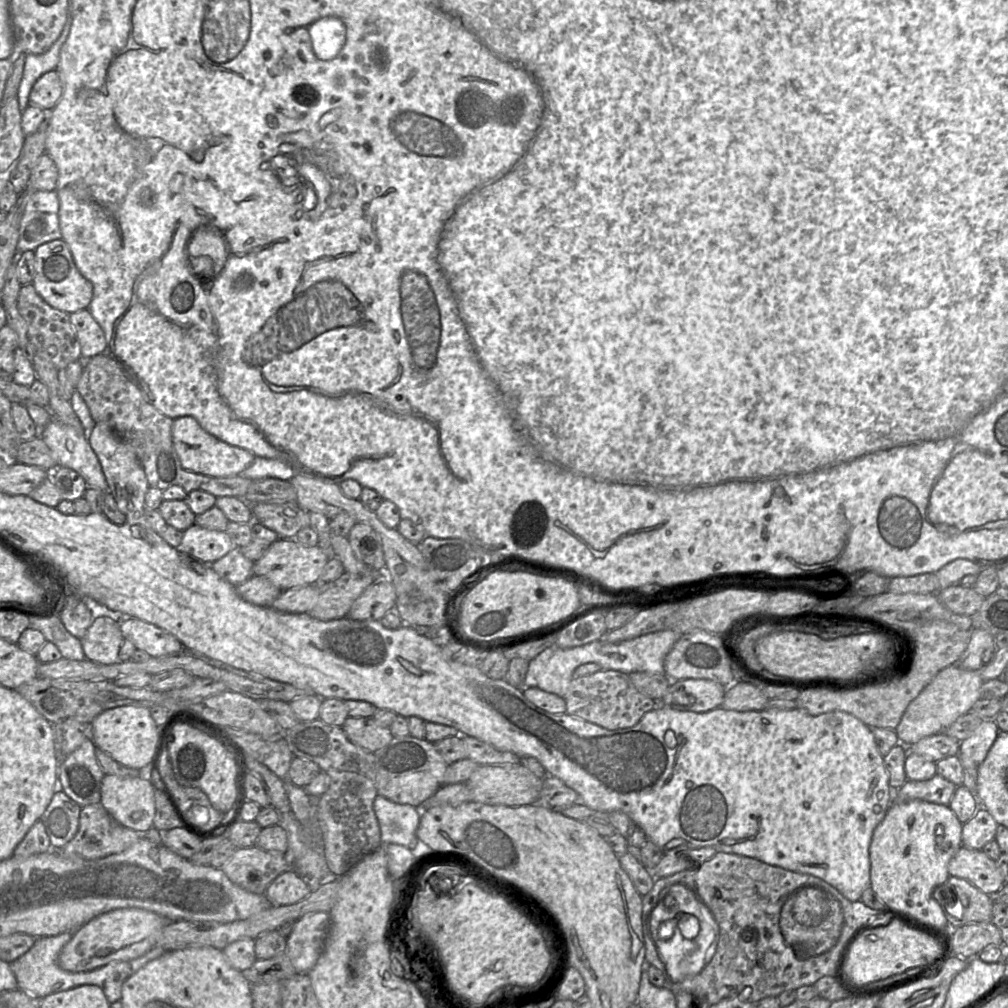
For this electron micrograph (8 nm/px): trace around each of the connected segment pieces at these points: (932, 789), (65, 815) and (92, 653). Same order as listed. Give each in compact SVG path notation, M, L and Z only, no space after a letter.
M936 774L929 780L908 780L894 791L893 802L924 800L927 802L949 805L957 786Z
M59 788L54 793L40 818L49 836L51 849L60 850L75 836L79 827L81 808Z
M96 615L80 641L86 659L109 665L118 662L118 653L124 637L118 621Z

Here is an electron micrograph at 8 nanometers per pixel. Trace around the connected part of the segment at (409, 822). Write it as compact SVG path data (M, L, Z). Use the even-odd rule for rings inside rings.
M377 795L373 809L380 827L382 845L398 844L410 850L415 848L418 843L416 831L420 823L420 808L415 808L409 804L394 803L383 796Z

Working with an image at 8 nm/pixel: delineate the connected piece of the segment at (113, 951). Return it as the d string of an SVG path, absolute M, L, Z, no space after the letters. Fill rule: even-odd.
M120 908L103 913L72 933L58 955L61 969L73 973L87 972L113 961L129 961L156 947L162 929L169 921L140 908Z

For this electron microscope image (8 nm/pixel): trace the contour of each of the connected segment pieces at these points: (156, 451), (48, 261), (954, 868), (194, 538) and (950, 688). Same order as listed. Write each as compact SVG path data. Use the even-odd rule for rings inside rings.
M99 354L84 359L81 377L76 385L91 417L97 422L107 422L117 436L135 452L144 469L148 484L160 490L170 486L181 486L186 493L202 490L218 497L235 496L243 498L253 480L236 475L212 477L185 470L179 461L172 442L173 419L160 413L145 400L141 391L122 372L110 357Z
M62 238L38 246L34 257L36 274L32 285L47 304L68 314L88 308L93 298L92 283L81 275Z
M961 846L948 865L951 876L966 879L987 895L995 895L1005 884L996 863L982 850Z
M196 524L185 530L182 536L176 549L207 565L221 559L235 547L225 531L209 530Z
M957 664L941 670L906 708L896 727L899 743L911 746L922 738L944 733L960 716L969 713L974 704L981 699L980 690L983 683L979 671L966 670Z

